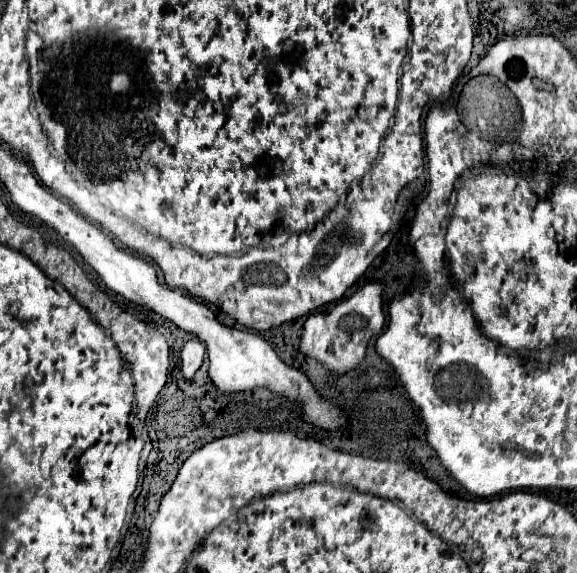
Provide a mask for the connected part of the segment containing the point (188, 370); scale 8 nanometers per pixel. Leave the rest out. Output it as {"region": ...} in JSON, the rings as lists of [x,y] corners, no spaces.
{"region":[[[191,338],[183,350],[181,350],[181,372],[185,376],[185,380],[191,380],[195,376],[195,372],[201,368],[203,364],[203,342],[197,338]]]}

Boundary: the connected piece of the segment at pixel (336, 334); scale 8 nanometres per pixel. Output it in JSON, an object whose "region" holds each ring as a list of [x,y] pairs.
{"region":[[[369,282],[363,288],[359,288],[355,294],[337,302],[335,306],[311,314],[303,326],[301,352],[321,362],[327,370],[335,374],[347,374],[359,368],[359,364],[365,360],[369,340],[377,336],[385,326],[383,292],[385,286],[381,282]]]}

